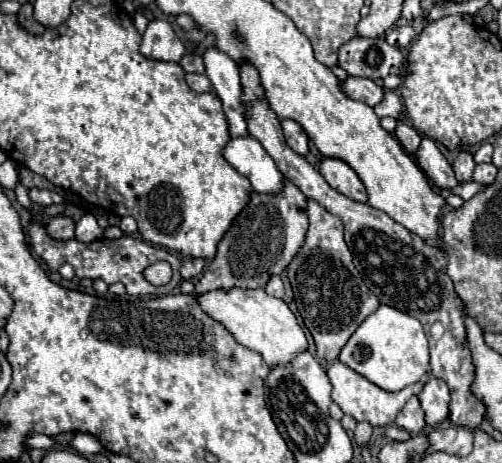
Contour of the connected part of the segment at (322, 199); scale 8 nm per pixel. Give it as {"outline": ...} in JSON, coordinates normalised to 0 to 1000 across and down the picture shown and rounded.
{"outline":[[[482,132],[474,149],[478,149],[486,231],[494,235],[494,287],[522,309],[522,317],[546,343],[550,361],[570,387],[578,387],[614,430],[629,430],[645,451],[653,451],[661,464],[673,464],[681,473],[685,516],[701,542],[705,572],[725,598],[733,624],[757,646],[757,654],[829,685],[845,702],[845,715],[853,719],[859,715],[855,762],[861,810],[888,823],[900,853],[892,909],[912,922],[948,927],[964,905],[964,875],[936,849],[936,827],[944,819],[944,788],[936,758],[928,749],[920,650],[904,633],[900,607],[888,594],[884,546],[876,538],[853,533],[829,503],[781,477],[765,456],[753,456],[729,438],[709,438],[665,413],[602,335],[586,330],[570,313],[558,279],[558,261],[550,244],[538,235],[534,218],[526,218],[526,192],[518,184],[510,145],[494,140],[494,132]]]}

